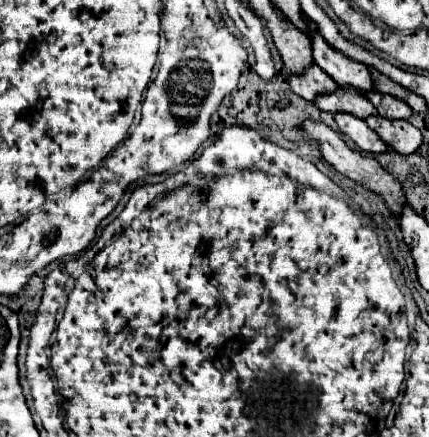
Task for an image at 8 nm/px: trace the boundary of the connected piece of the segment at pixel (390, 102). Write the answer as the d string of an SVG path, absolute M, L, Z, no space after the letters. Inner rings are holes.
M373 92L373 96L367 100L377 108L379 116L389 120L407 120L413 114L413 110L403 100L397 100L393 96L383 96L379 92Z

